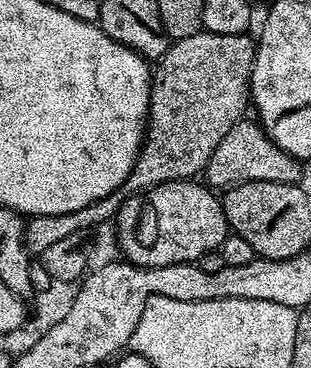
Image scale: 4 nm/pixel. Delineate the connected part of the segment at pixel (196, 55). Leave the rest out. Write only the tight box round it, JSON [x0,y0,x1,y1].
[24,30,256,254]

